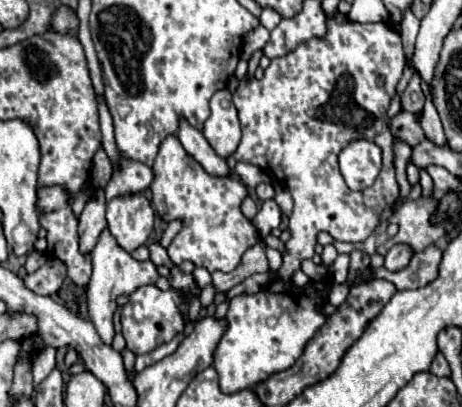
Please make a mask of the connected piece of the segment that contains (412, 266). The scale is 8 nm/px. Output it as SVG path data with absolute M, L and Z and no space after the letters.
M432 244L426 250L414 254L410 264L400 272L388 272L382 266L382 268L374 268L374 270L370 268L370 274L394 282L398 290L408 290L412 286L422 286L426 282L432 282L434 274L438 274L440 258L442 258L442 248Z

